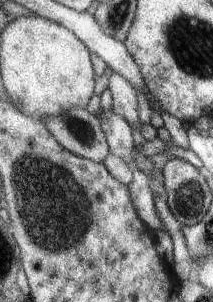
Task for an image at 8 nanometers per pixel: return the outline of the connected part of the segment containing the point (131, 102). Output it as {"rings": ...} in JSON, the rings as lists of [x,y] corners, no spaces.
{"rings":[[[111,71],[108,77],[108,91],[112,97],[111,111],[120,115],[132,127],[140,128],[141,122],[136,113],[136,92],[128,81],[116,71]]]}

